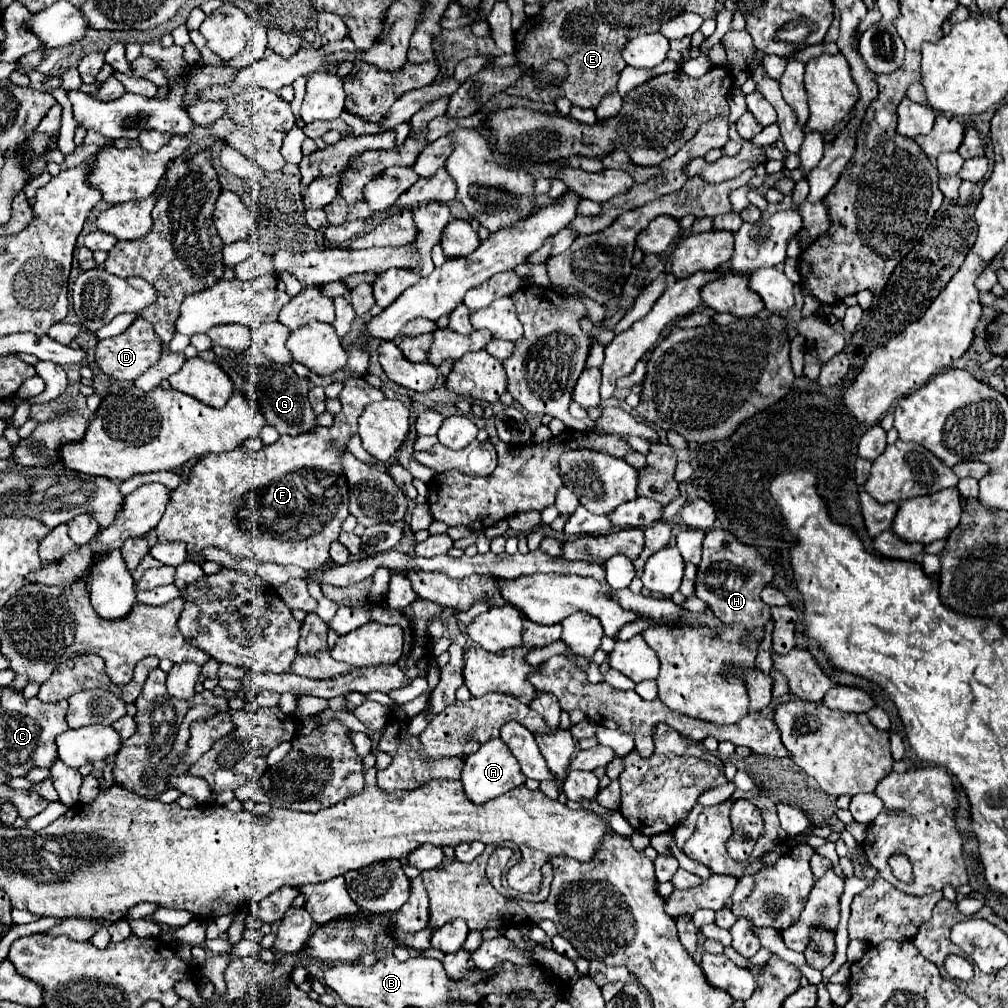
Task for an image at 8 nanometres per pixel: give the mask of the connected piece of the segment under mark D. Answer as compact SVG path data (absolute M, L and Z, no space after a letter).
M138 318L120 336L100 340L96 344L96 366L100 368L102 374L106 374L106 376L110 376L114 380L136 380L144 370L148 370L152 364L158 362L160 354L162 354L162 342L156 336L152 324Z

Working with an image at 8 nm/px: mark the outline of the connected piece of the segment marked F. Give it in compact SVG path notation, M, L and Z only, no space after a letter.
M352 378L344 382L340 394L342 410L334 418L332 428L316 428L306 434L280 436L274 444L262 446L258 452L250 452L246 446L234 448L226 454L202 456L190 474L188 484L176 488L172 502L168 504L156 534L158 540L182 540L188 546L188 554L198 554L206 546L230 550L240 558L254 558L258 562L296 564L304 570L318 570L330 562L330 544L338 538L342 522L348 512L348 484L342 476L340 452L350 436L356 434L356 420L364 412L366 404L384 400L384 392L372 388L364 378Z

